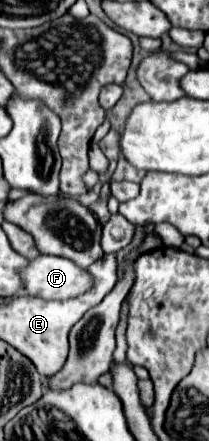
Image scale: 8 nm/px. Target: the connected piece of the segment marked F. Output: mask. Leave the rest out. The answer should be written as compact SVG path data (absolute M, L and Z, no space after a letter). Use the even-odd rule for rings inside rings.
M38 256L20 272L20 276L30 296L46 300L76 298L88 292L94 284L88 270L60 256Z

